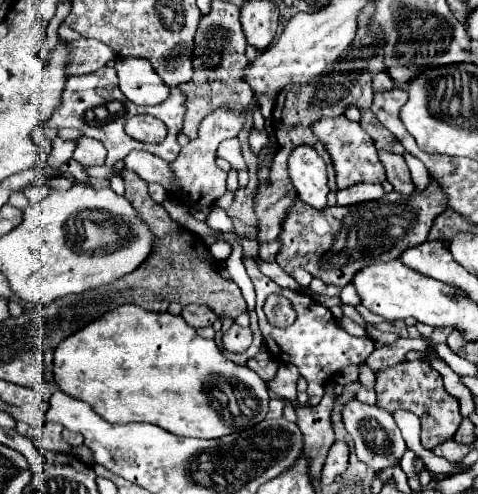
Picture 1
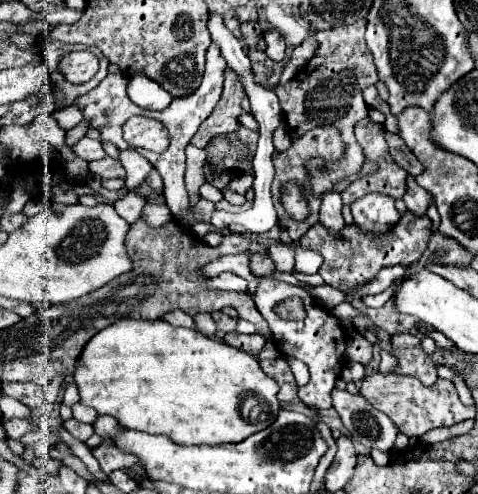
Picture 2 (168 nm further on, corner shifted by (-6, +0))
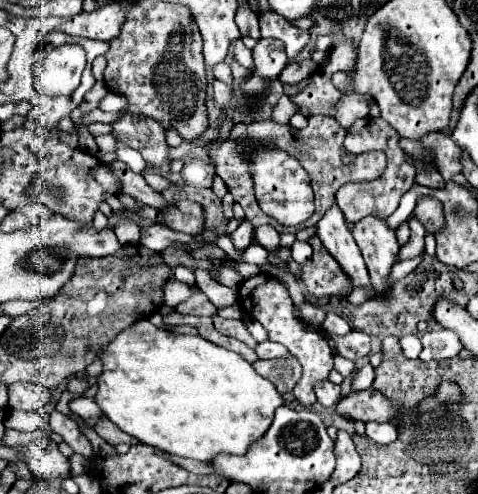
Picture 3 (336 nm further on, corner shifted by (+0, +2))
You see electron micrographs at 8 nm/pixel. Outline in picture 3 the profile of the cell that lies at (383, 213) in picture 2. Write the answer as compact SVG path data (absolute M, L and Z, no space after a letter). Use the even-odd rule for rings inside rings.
M369 215L361 219L361 223L355 223L353 237L369 269L375 297L383 299L391 291L387 277L399 257L399 243L395 239L395 233L385 227L383 219L373 219L373 215Z

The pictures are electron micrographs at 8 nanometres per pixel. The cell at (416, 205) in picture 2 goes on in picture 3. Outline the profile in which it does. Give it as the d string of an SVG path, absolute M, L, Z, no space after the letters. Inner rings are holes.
M419 199L415 207L415 217L425 225L427 231L437 233L445 227L445 215L443 215L443 205L437 199Z

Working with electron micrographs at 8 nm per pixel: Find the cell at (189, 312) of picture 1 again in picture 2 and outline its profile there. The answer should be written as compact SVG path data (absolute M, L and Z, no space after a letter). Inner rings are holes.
M215 311L215 313L211 313L211 317L215 319L215 323L217 323L217 329L219 329L219 331L223 331L223 333L229 333L229 331L235 331L235 325L237 325L237 319L233 319L233 317L225 315L223 311Z

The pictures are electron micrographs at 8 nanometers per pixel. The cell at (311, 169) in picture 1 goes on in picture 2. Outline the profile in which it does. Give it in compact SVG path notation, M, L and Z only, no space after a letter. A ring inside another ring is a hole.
M325 191L321 195L321 209L319 209L319 221L321 225L325 225L331 233L339 233L345 225L343 217L341 217L341 195L337 191Z

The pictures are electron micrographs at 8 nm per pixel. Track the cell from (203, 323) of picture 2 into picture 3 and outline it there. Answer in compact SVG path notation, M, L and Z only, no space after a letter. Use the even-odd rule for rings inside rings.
M203 291L193 293L187 301L179 303L175 307L177 313L185 313L185 315L199 315L199 317L213 317L215 315L215 305L207 299L207 295Z

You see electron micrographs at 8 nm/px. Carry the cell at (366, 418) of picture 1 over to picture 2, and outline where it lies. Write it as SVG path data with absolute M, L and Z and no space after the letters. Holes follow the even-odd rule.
M333 389L331 395L335 411L355 441L367 449L381 449L385 453L393 449L399 427L385 413L377 411L361 395L351 395L341 389Z

